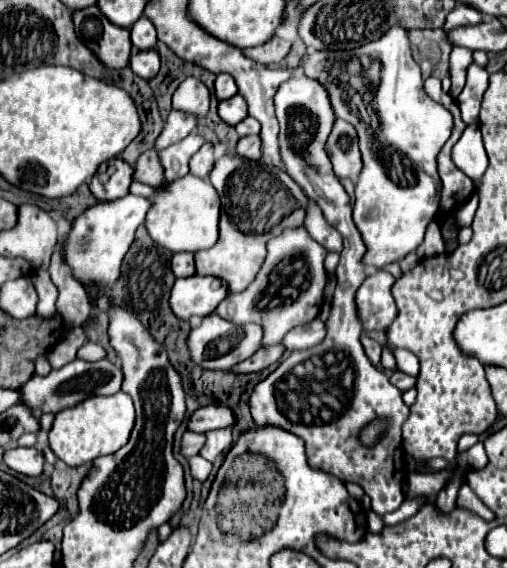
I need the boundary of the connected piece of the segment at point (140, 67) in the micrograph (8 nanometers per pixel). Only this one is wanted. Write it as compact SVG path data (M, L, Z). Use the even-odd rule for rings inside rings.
M145 49L145 51L137 51L131 55L129 59L129 67L133 69L133 73L137 73L139 77L151 79L157 75L159 71L159 53L155 49Z

